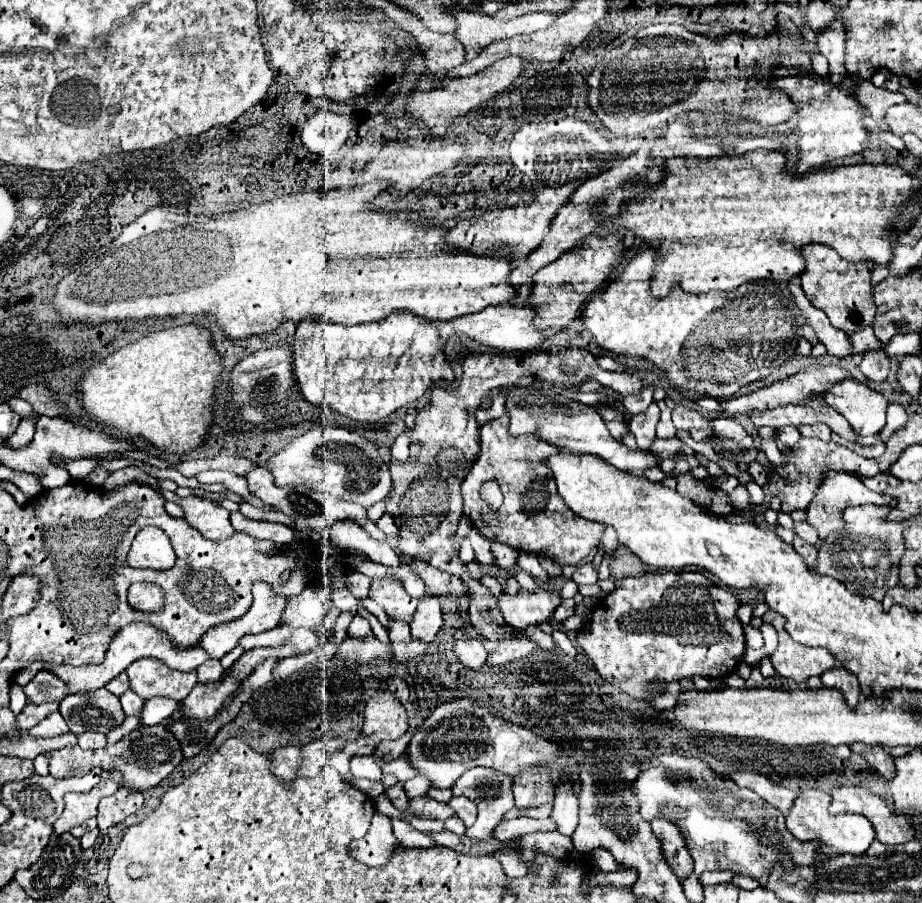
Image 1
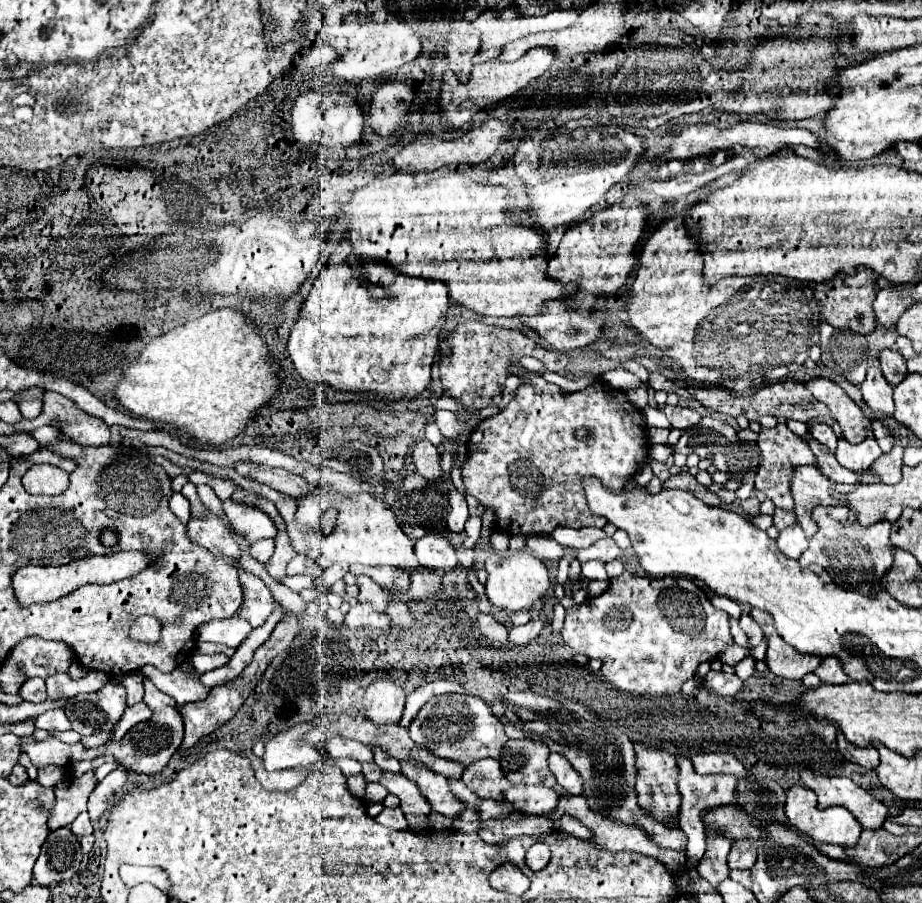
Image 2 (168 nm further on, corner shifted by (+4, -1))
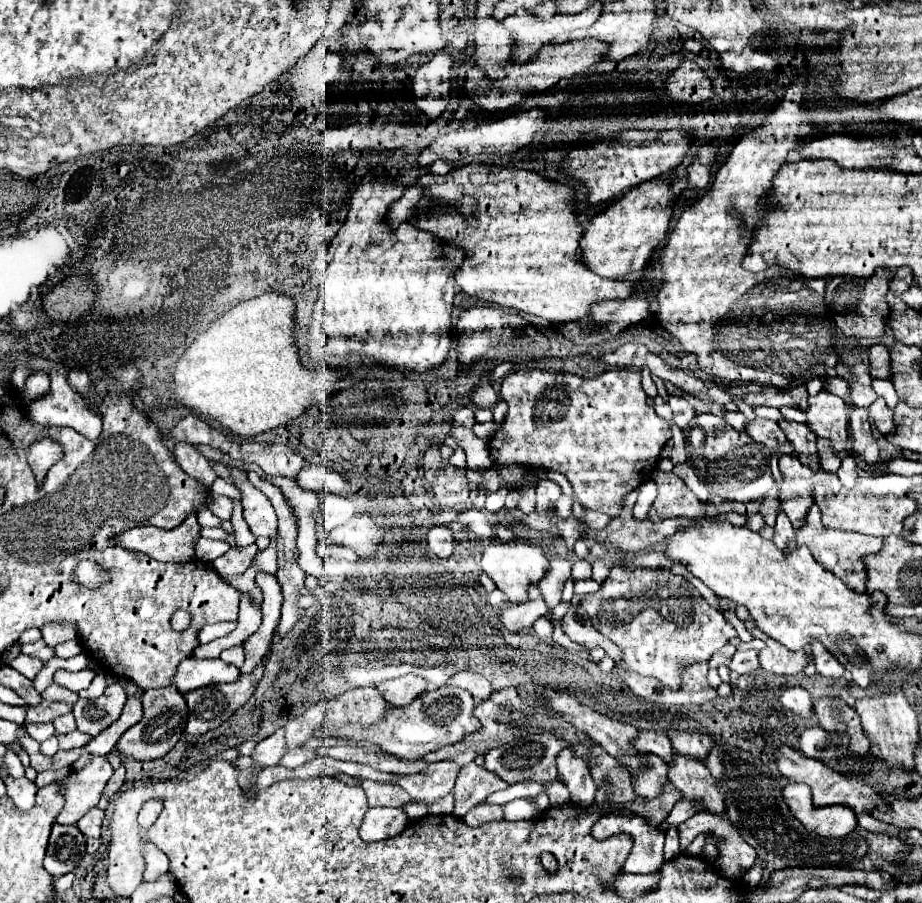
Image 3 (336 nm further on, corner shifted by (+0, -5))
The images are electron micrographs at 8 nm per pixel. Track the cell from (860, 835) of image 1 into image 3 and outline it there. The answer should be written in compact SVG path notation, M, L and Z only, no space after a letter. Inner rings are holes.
M788 783L784 787L784 799L792 815L816 837L846 837L858 829L856 813L844 805L828 805L816 809L812 805L812 791L802 783Z

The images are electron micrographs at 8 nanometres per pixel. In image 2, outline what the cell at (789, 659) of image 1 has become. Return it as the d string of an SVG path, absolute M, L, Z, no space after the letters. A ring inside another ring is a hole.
M754 609L754 621L758 625L762 625L762 631L768 639L766 665L774 675L786 677L786 679L802 679L806 673L812 673L820 665L818 655L798 653L790 645L784 643L782 637L778 637L778 633L772 625L772 617L766 611Z

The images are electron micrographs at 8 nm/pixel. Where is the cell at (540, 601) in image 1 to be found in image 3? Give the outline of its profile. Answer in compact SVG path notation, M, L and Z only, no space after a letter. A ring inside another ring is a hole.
M526 543L486 547L482 555L482 571L496 583L496 587L508 597L510 603L522 603L528 599L528 589L544 577L546 565L548 565L548 559L542 553L542 549Z

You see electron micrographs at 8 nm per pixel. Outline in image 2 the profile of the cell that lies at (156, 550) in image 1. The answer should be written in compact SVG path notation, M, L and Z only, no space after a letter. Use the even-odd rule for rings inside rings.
M124 551L124 553L108 553L108 555L86 555L82 559L74 559L60 567L22 567L14 573L12 585L14 593L20 605L32 605L32 603L46 603L54 601L58 597L64 597L72 593L72 589L80 589L82 585L94 583L94 585L108 585L114 581L120 581L124 577L130 577L138 571L142 571L152 557L142 551Z

